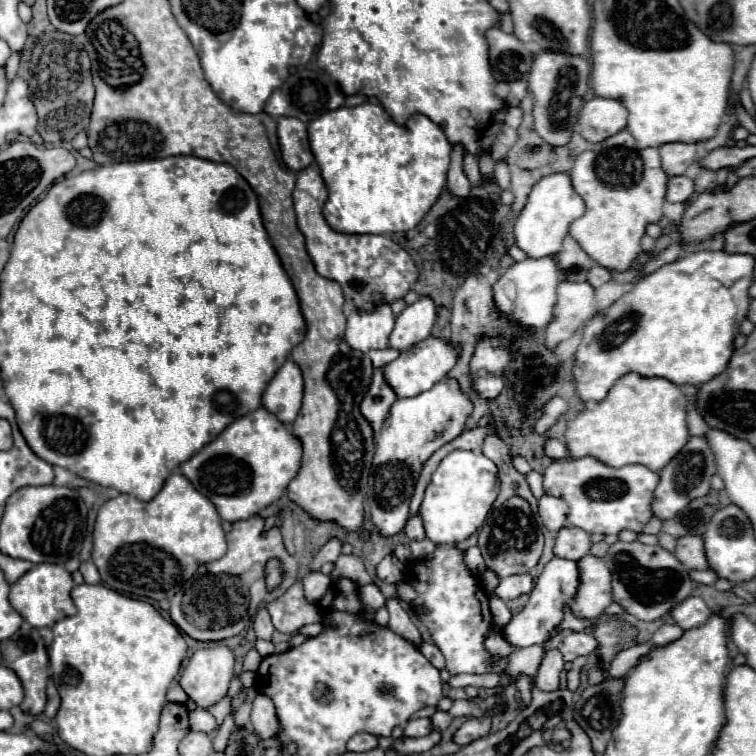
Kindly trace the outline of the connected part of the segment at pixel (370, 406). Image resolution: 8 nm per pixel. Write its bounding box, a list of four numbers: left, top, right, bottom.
[360,368,396,436]

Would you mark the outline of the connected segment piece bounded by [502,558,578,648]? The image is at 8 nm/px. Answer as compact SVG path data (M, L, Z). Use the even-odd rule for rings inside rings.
M552 558L542 570L532 594L528 596L526 606L520 612L514 612L510 622L502 626L502 638L516 648L528 648L542 644L550 630L554 630L562 620L562 608L574 598L578 588L578 568L576 562L564 558Z

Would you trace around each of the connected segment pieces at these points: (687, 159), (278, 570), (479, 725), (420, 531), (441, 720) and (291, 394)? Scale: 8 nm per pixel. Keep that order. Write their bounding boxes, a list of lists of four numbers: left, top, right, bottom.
[[660,142,698,176],[266,560,284,590],[454,716,492,746],[404,516,426,540],[432,710,452,732],[262,360,302,424]]

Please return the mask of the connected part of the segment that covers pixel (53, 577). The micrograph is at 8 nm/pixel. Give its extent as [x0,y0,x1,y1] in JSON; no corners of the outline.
[10,562,76,628]

